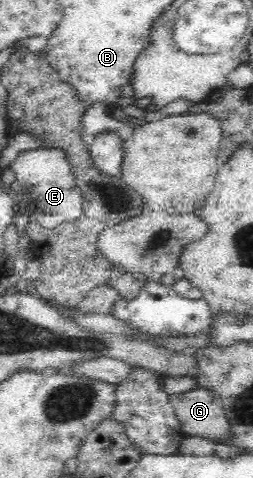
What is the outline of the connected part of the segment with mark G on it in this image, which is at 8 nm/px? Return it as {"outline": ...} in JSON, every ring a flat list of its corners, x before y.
{"outline":[[197,387,183,394,171,394,170,403,185,435,229,444,234,433,215,391]]}

